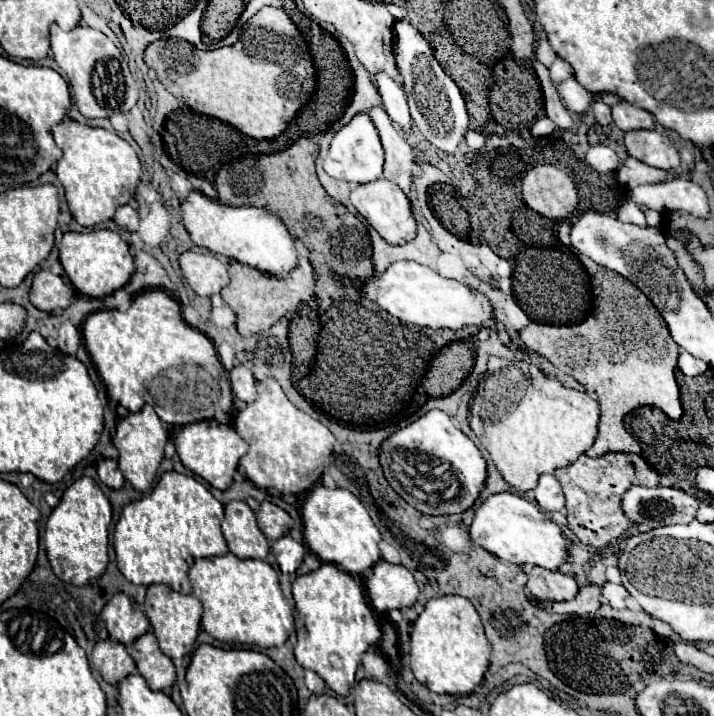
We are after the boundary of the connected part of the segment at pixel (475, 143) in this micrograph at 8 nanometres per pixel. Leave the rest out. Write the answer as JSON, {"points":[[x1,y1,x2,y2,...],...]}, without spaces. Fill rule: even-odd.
{"points":[[468,130,465,135,467,145,474,151,480,150,484,147,489,137,472,130]]}

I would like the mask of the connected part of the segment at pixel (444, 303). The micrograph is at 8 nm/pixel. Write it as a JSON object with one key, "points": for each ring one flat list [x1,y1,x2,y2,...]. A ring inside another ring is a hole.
{"points":[[395,262,387,268,387,272,375,274,373,280,365,282,361,288,365,296,369,296,373,302,377,302,383,310,399,318,401,322,409,322,409,324,415,322,419,326,449,328,449,330,459,330,463,326,473,324,473,326,481,326,497,332,499,340,507,348,521,348,509,338,505,326,495,318,493,304,485,294,481,294,477,288,471,288,459,280,443,278,437,272,433,272,429,266,417,264,417,262]]}

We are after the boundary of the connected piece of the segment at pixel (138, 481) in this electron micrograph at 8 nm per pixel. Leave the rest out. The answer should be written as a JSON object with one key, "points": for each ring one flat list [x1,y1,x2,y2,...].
{"points":[[145,404,139,412,129,414,127,418,119,420,113,444,119,450,119,460,117,462,119,462,119,468,125,476,125,480,131,482,131,486,139,492,149,490,151,482,157,474,157,468,163,460,163,448,167,444,167,432,163,428,163,422,155,414,155,410,149,404]]}

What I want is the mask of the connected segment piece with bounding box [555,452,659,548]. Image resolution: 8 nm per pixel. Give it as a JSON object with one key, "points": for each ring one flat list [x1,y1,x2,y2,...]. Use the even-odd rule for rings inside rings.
{"points":[[605,454,599,458,579,456,573,464,559,468,555,472,555,478,563,486,565,498,567,498,567,520,571,532,589,546,607,546,611,540,619,538,631,522,621,512,621,492,625,492,627,486,639,484,655,488,659,486,659,474,647,460,639,454]]}

